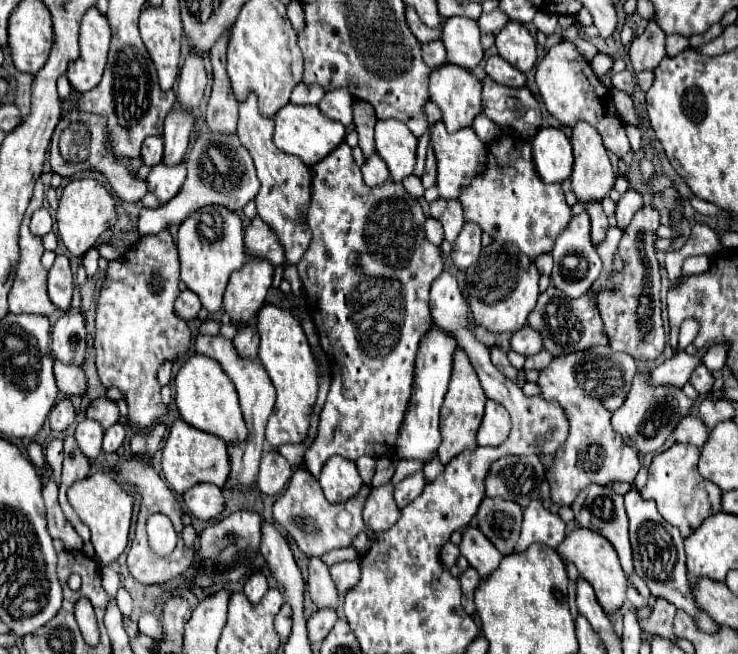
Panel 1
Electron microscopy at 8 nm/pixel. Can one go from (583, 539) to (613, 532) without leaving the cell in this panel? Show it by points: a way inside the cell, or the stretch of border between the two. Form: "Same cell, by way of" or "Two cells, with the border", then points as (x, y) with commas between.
Two cells, with the border (579, 527), (595, 530), (606, 538), (614, 547), (614, 550), (616, 550), (620, 564), (627, 575)

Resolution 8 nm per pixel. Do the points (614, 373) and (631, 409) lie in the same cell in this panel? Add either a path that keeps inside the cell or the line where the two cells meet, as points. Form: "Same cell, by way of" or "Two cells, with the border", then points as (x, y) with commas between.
Two cells, with the border (639, 365), (626, 401), (619, 410), (614, 412), (611, 423), (614, 430), (623, 437), (625, 443), (634, 446), (640, 453)

